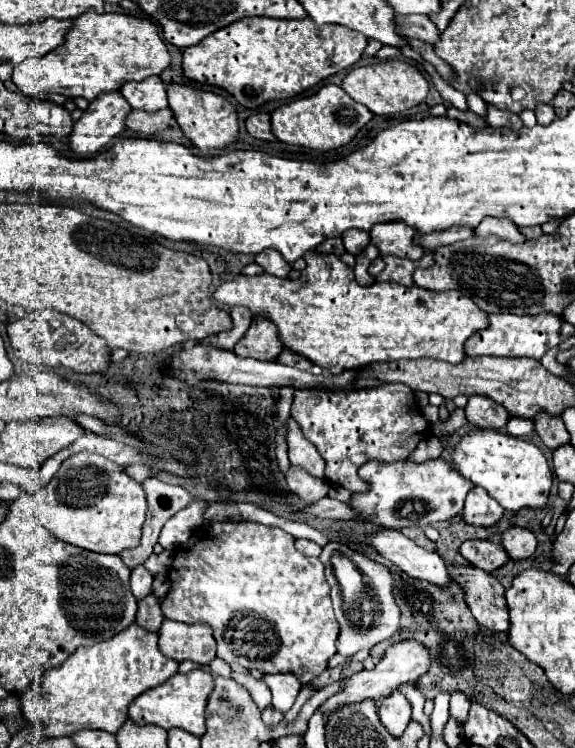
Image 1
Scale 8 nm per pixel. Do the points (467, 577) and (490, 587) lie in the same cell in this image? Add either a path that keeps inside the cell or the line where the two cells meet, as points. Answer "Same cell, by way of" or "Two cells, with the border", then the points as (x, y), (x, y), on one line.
Same cell, by way of (479, 581)

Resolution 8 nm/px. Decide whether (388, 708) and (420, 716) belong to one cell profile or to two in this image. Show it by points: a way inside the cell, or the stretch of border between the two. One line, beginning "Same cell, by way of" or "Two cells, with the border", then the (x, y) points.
Two cells, with the border (398, 689), (401, 690), (401, 692), (403, 692), (405, 698), (407, 698), (407, 700), (409, 700), (409, 702), (411, 703), (411, 719)

